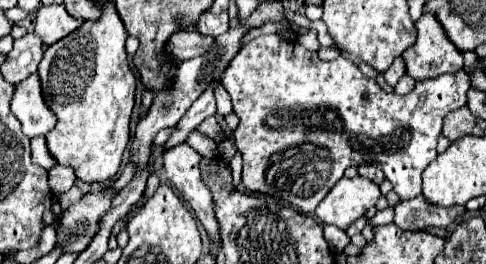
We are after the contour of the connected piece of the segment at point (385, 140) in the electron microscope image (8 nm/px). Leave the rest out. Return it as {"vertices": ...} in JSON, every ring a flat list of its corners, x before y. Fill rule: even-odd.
{"vertices":[[272,34,272,36,258,36,256,40,252,40,246,48,242,48,242,50,234,56,234,60,230,62,228,70,226,70,224,76,222,76,222,86,224,86,224,88,228,90,228,94,232,96,234,112,236,112,238,118,240,118,240,124,238,124,238,128,236,128,236,132,234,132,234,138,236,138,236,148,240,150,240,154,242,154,242,158,244,158,244,172,242,172,242,182,244,182,244,186,246,186,248,190,252,190,252,192,264,192,264,194,282,198,282,200,286,200,286,202,298,206,298,208,304,210,304,212,314,212,316,206,318,206,318,202,328,194,328,190,332,190,332,186,344,176,344,170,346,170,348,166,352,166,352,164,356,164,356,166,362,166,362,164,380,166,380,168,384,170,386,178,392,182,394,192,400,196,400,200,408,200,408,198,420,196,420,192,422,192,422,172,426,170,426,166,428,166,428,164,436,158,436,154,438,154,438,152,436,152,436,140,438,140,438,136,440,136,440,132,442,132,444,116,446,116,448,112,452,112,452,110,458,110,458,108,466,106,466,92,470,90,470,76,468,76,464,70,460,70,460,72,456,72,456,74,442,74,442,76,436,76,436,78,418,80,416,86,414,86,414,90,408,92,406,96,398,96,398,94,394,94,394,92,388,94,388,92,384,92,384,90,376,84,376,80,364,78,364,74,360,72,360,68,358,68,354,62,350,62,348,58,338,56,338,58,332,60,332,62,324,62,324,60,320,60,320,58,316,56,316,52,308,52,308,50,300,48,298,44,294,44,294,42,278,40,278,36],[364,92,368,92,368,102,362,100],[342,118,352,118,352,120,346,120,346,126,350,126,352,130,342,130,342,126,344,126]]}

